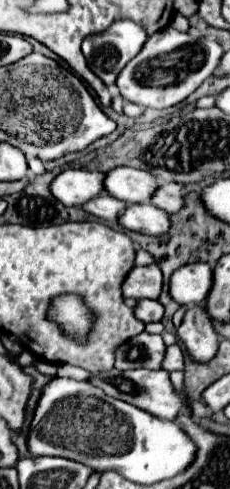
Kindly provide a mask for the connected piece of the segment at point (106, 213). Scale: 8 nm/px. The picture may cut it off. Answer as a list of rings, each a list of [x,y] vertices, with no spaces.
[[[105,191],[105,193],[99,193],[95,199],[87,201],[87,203],[83,205],[83,209],[85,209],[87,213],[103,219],[103,221],[111,221],[111,223],[113,223],[113,221],[119,219],[119,215],[123,215],[123,209],[127,209],[127,203],[111,197],[111,195]]]

